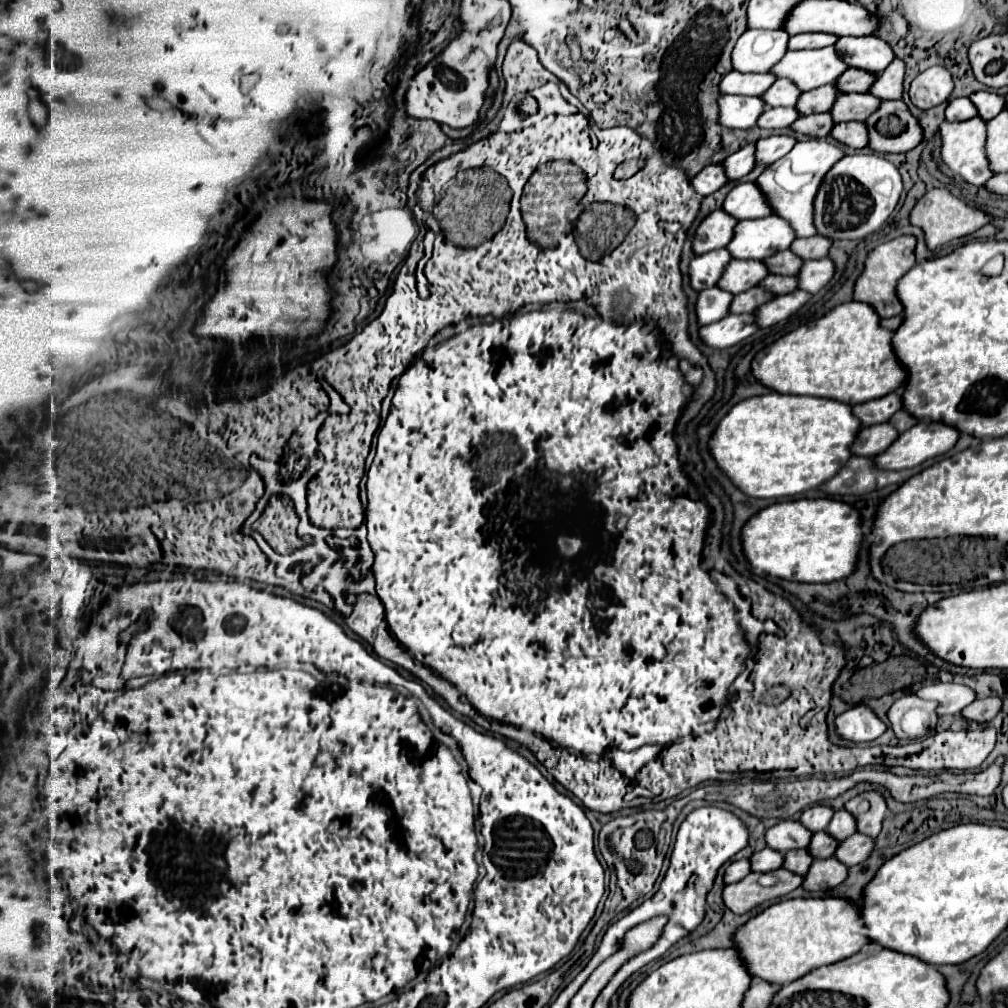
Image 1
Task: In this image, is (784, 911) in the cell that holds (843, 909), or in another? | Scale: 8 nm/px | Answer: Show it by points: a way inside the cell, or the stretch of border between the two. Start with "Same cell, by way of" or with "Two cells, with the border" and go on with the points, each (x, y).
Same cell, by way of (816, 920)

